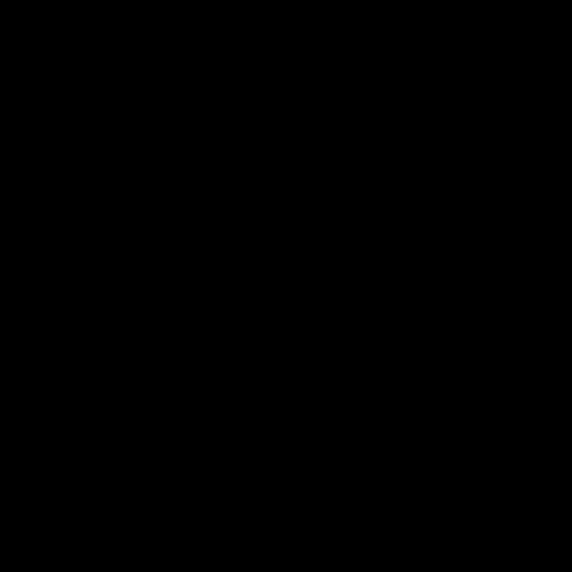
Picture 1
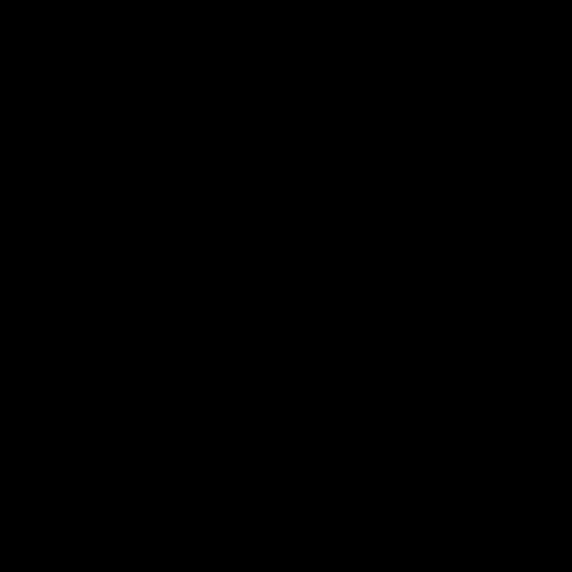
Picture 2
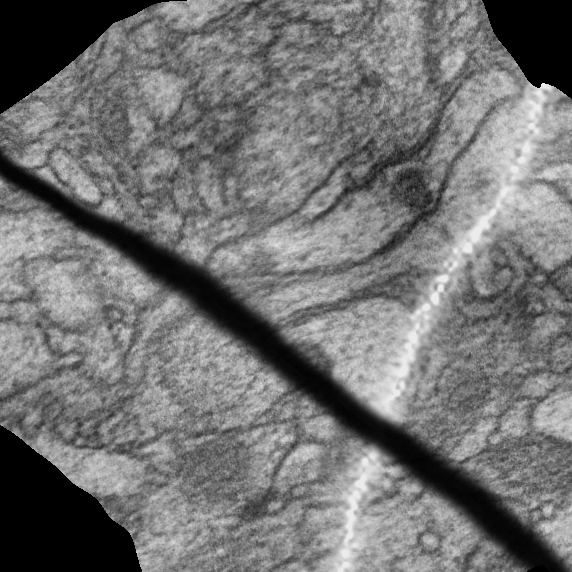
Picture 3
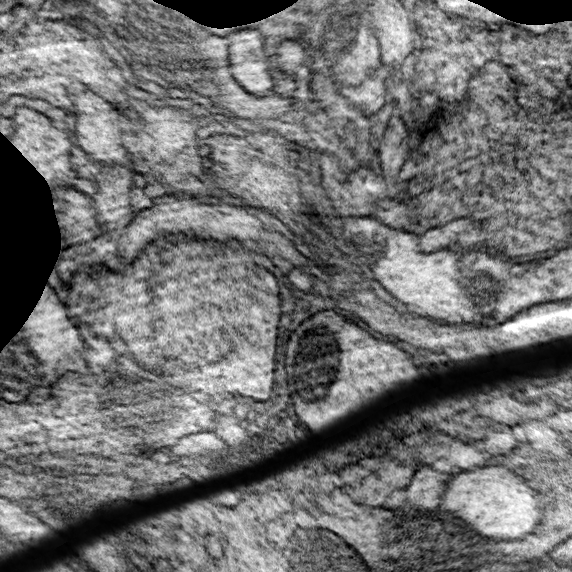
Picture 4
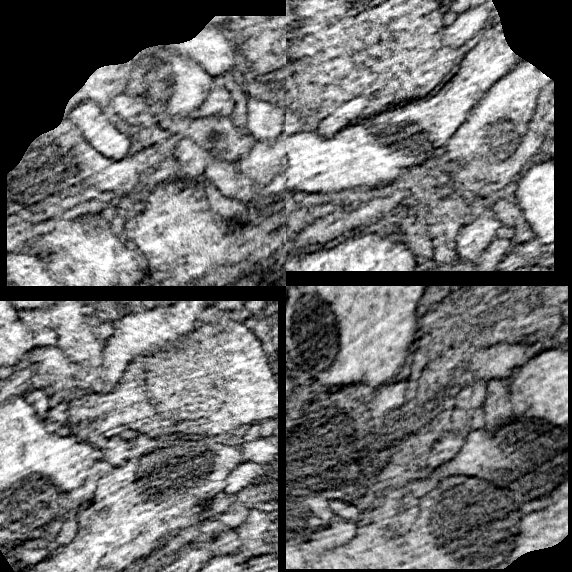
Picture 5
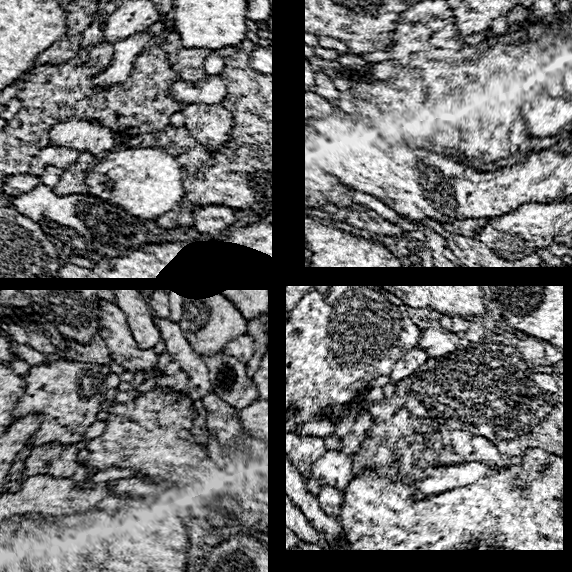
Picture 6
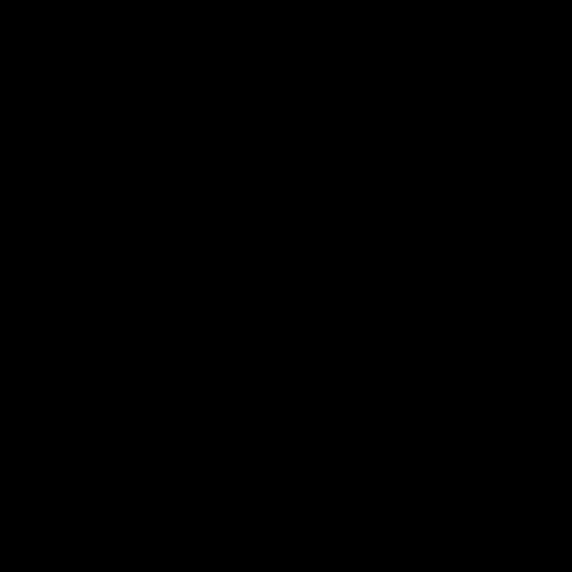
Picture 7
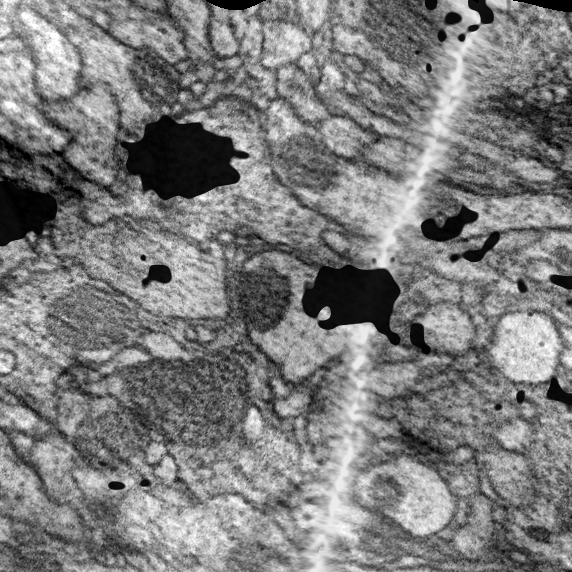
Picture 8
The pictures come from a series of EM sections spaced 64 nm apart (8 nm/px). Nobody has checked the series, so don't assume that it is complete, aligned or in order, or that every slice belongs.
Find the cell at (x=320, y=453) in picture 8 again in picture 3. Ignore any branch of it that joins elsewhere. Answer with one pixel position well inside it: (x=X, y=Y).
(x=539, y=385)

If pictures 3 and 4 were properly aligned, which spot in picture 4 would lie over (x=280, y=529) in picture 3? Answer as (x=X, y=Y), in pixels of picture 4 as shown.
(x=151, y=476)

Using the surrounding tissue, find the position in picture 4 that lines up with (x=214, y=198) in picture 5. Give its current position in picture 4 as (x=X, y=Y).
(x=314, y=181)

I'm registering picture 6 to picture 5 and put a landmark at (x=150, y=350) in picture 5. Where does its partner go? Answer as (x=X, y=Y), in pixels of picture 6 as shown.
(x=29, y=512)

